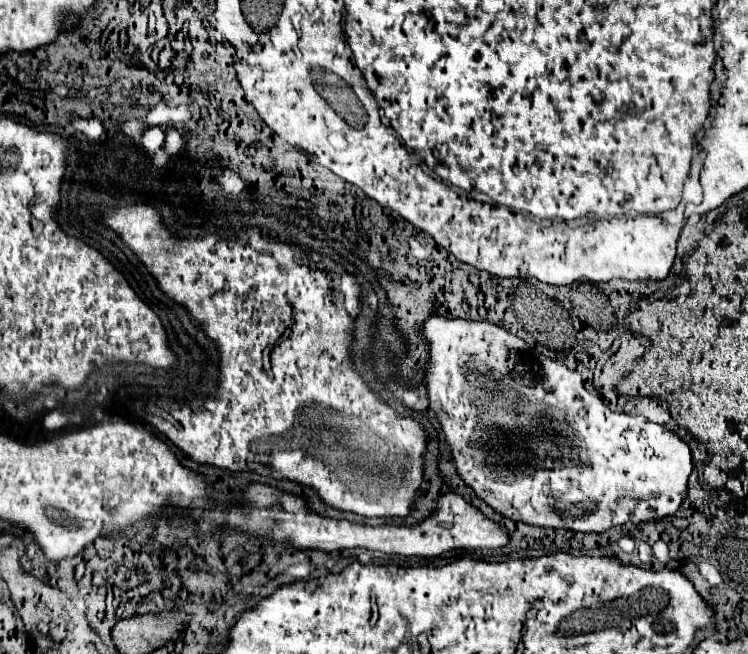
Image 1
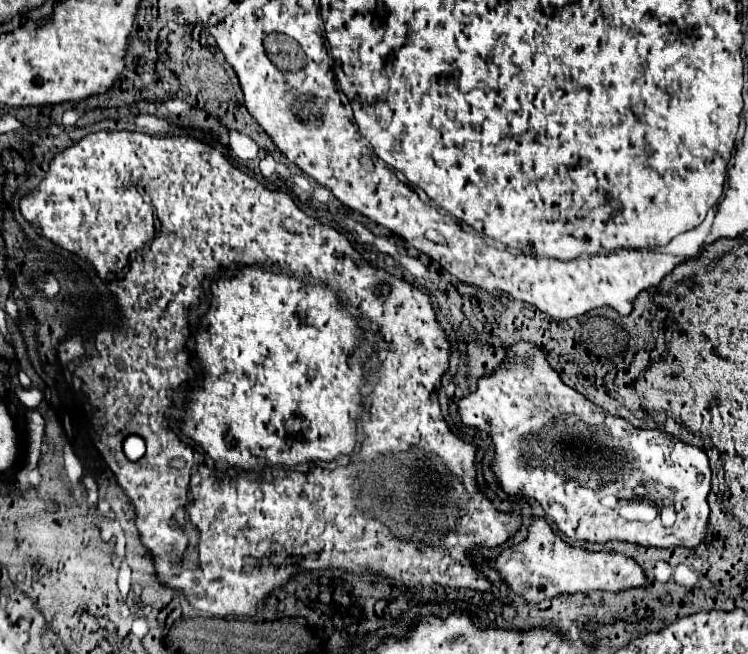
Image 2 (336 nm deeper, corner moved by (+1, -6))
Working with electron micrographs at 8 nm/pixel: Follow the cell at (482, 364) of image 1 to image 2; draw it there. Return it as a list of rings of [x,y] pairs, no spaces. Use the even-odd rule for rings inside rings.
[[[515,342],[511,344],[507,350],[505,350],[505,358],[503,362],[493,370],[493,372],[487,372],[483,376],[479,376],[477,380],[477,390],[469,392],[467,396],[463,396],[459,400],[459,416],[461,416],[461,422],[463,426],[471,426],[471,428],[481,428],[481,432],[489,434],[491,440],[493,440],[493,446],[495,446],[495,460],[493,460],[493,474],[497,478],[497,484],[503,492],[507,492],[509,496],[521,496],[521,498],[533,498],[541,504],[541,508],[545,510],[545,514],[557,524],[557,528],[573,538],[573,540],[589,540],[589,542],[609,542],[609,540],[625,540],[625,542],[635,542],[635,544],[641,544],[641,546],[661,546],[661,548],[669,548],[669,546],[687,546],[687,548],[693,548],[697,546],[703,536],[705,536],[705,530],[707,530],[707,518],[709,518],[709,506],[707,506],[707,494],[709,494],[709,488],[711,488],[711,468],[709,468],[709,458],[707,454],[697,448],[697,446],[691,446],[691,444],[685,444],[677,438],[673,438],[671,434],[665,434],[661,430],[641,430],[641,428],[635,428],[633,424],[625,422],[623,418],[617,418],[617,416],[611,416],[607,414],[601,406],[593,404],[591,400],[587,400],[583,394],[579,394],[577,390],[569,388],[557,370],[551,368],[551,364],[547,362],[543,350],[533,344],[533,342]],[[575,472],[575,476],[571,474]],[[589,472],[587,480],[579,480],[581,474]],[[625,502],[625,504],[651,504],[655,508],[653,512],[653,518],[645,518],[643,514],[635,514],[633,518],[629,518],[627,514],[623,516],[623,512],[619,510],[619,506],[615,506]]]

